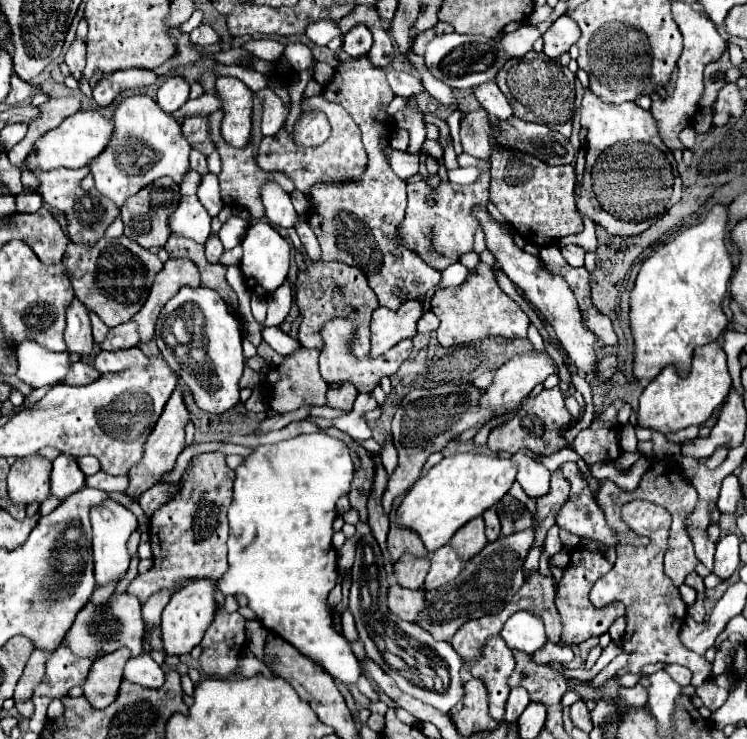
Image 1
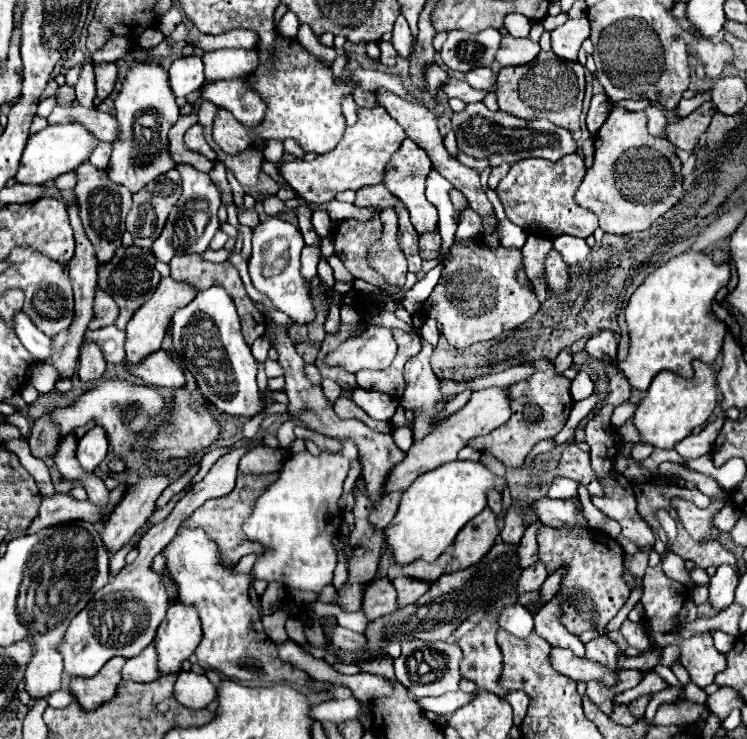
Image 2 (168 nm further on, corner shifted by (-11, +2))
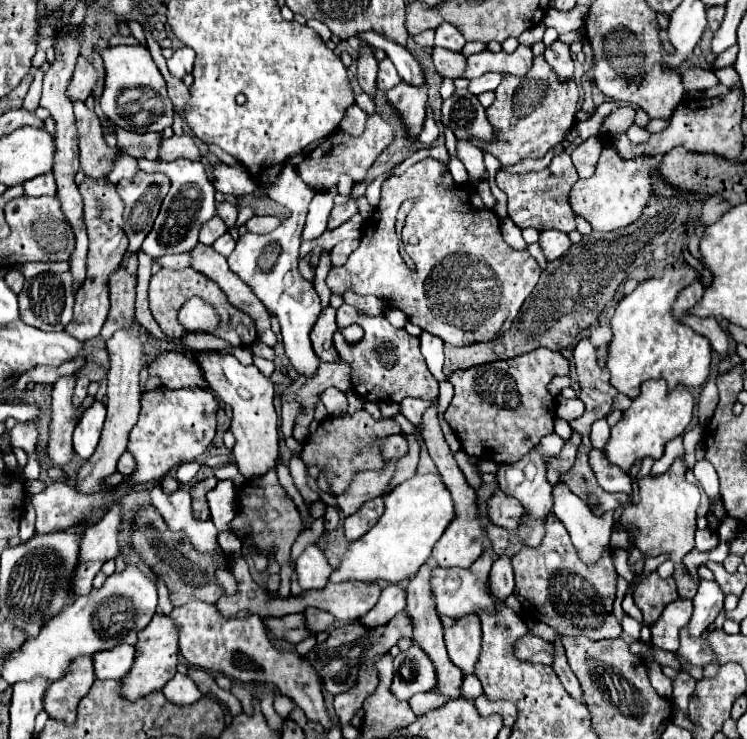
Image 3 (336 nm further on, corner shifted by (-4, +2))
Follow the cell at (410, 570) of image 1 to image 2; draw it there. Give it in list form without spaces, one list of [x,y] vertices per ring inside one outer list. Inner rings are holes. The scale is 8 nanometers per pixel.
[[[396,577],[392,579],[396,591],[398,591],[398,603],[400,607],[416,603],[416,599],[420,599],[420,595],[424,595],[424,591],[428,591],[430,583],[420,583],[420,579],[412,579],[412,577]]]

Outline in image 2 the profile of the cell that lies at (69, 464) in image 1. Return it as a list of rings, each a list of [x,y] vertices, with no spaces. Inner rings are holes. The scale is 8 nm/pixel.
[[[92,427],[80,441],[76,449],[76,459],[84,471],[94,471],[98,463],[104,461],[108,451],[108,441],[102,427]]]

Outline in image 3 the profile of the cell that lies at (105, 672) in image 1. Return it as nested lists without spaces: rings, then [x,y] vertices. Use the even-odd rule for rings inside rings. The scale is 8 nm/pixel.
[[[81,657],[73,663],[73,671],[65,675],[65,679],[57,679],[45,691],[45,705],[43,709],[51,719],[63,723],[75,723],[75,711],[83,695],[91,689],[95,681],[93,661],[91,657]]]

